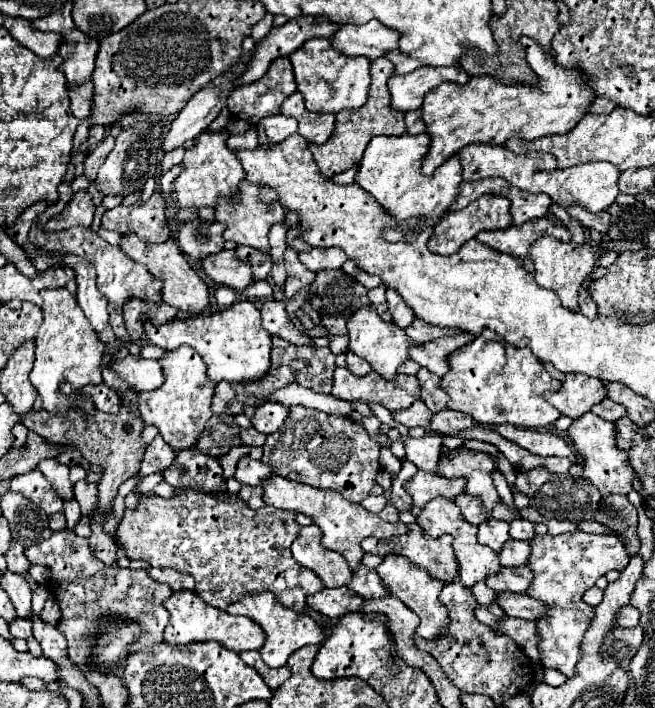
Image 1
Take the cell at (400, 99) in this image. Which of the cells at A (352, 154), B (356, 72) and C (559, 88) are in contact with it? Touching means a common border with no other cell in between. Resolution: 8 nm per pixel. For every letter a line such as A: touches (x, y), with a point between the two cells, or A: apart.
A: touches (391, 97)
B: apart
C: touches (439, 85)

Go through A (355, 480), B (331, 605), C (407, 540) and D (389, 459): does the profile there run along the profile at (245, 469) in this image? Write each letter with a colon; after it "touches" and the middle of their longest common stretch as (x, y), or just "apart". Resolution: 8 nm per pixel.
A: touches (267, 465)
B: apart
C: apart
D: apart

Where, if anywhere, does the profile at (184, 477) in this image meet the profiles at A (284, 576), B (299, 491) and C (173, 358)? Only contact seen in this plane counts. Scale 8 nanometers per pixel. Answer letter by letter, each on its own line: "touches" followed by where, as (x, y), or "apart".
A: touches (202, 490)
B: apart
C: touches (184, 449)

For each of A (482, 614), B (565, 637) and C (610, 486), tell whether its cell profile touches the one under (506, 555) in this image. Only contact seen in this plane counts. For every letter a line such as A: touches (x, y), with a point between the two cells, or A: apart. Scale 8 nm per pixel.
A: apart
B: touches (529, 553)
C: apart

